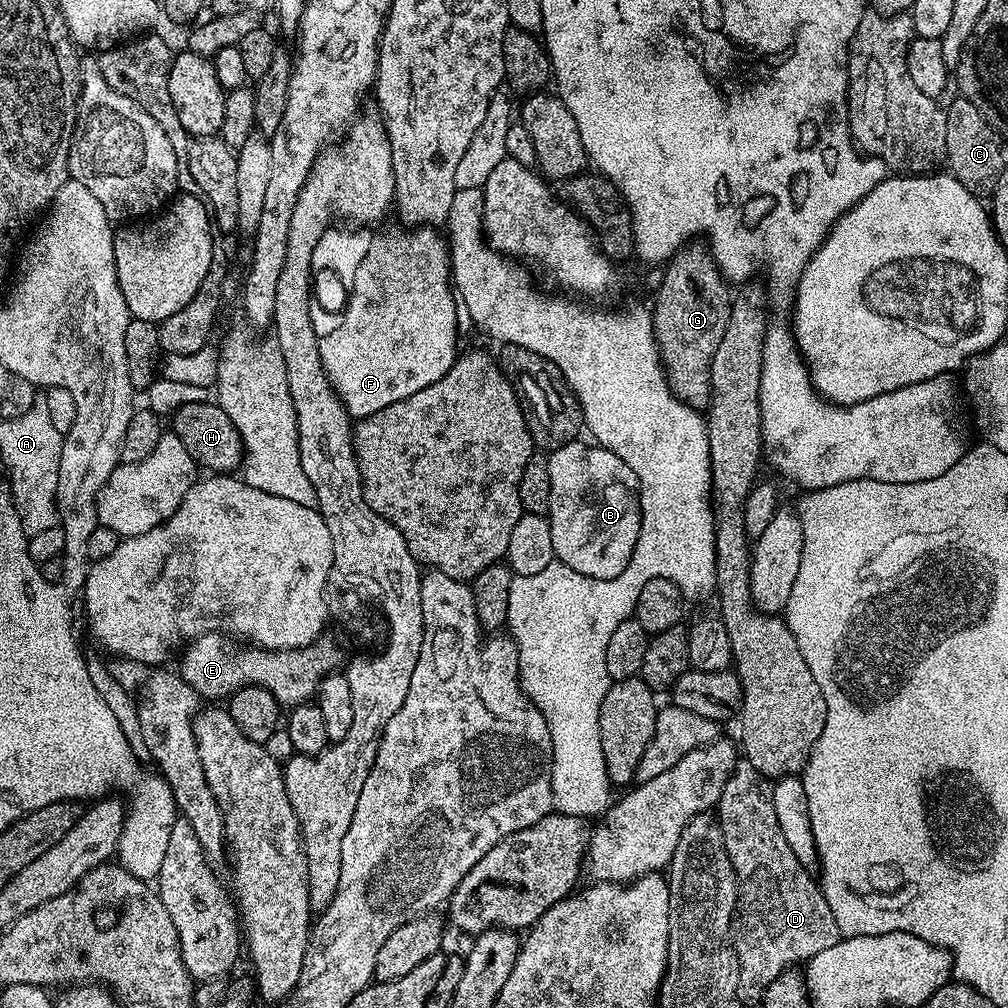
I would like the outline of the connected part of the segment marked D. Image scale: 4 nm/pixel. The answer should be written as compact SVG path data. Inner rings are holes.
M741 763L730 774L730 778L726 782L726 786L722 790L722 798L718 805L718 819L720 821L720 829L722 830L722 838L726 846L726 854L732 863L731 875L736 876L736 884L740 887L740 901L736 904L736 940L734 936L734 947L736 949L736 965L740 967L738 970L738 990L737 996L746 1006L752 1006L752 1003L763 1001L764 991L770 987L776 979L784 972L789 971L796 963L807 961L809 958L822 954L822 950L830 950L830 946L834 946L841 940L840 927L834 918L834 914L830 910L830 906L826 902L823 891L812 876L809 869L802 862L798 862L798 858L794 858L794 850L790 850L790 845L786 843L786 838L782 834L782 826L778 826L778 814L774 812L774 798L772 797L773 781L769 777L764 776L758 770L754 770L748 763Z

